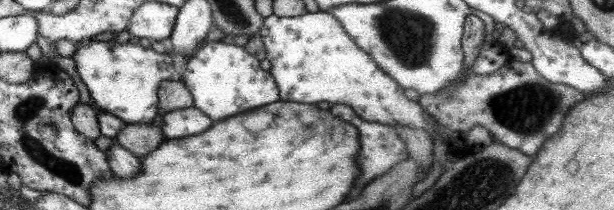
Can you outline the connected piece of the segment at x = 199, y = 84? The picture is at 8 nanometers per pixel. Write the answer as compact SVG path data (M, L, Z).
M220 40L207 41L185 65L184 83L192 98L194 108L212 120L222 120L250 108L258 108L278 100L278 90L268 72L260 70L258 60L243 47L226 44Z

